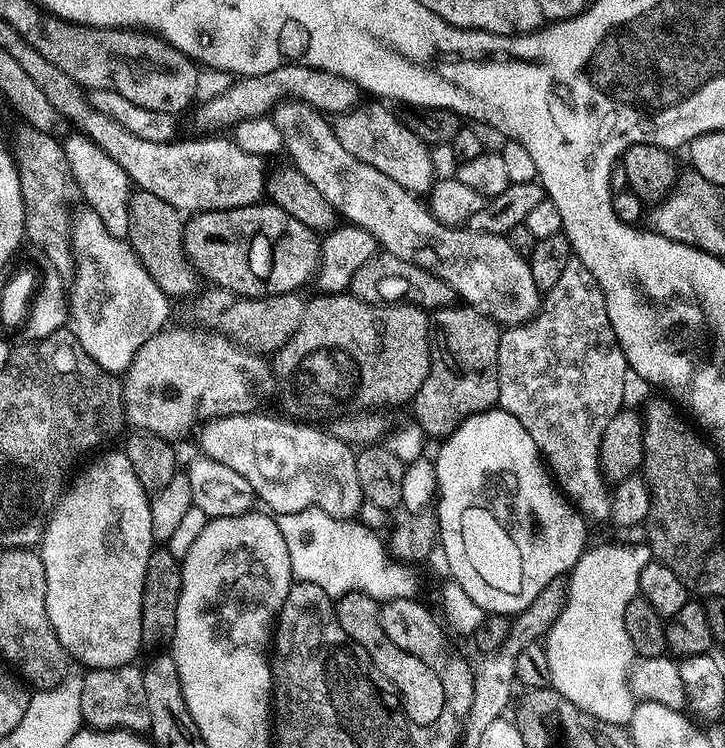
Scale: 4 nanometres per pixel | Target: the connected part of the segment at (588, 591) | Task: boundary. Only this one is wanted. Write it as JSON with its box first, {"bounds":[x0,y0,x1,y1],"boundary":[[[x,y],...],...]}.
{"bounds":[544,542,654,726],"boundary":[[[623,542],[624,544],[600,544],[597,548],[589,547],[572,567],[568,581],[568,601],[558,614],[554,626],[548,632],[544,649],[550,662],[551,687],[558,694],[570,698],[578,710],[598,718],[602,722],[610,722],[621,726],[632,719],[632,711],[637,701],[628,689],[628,674],[634,663],[634,653],[630,634],[626,634],[624,615],[626,606],[640,591],[640,571],[642,566],[650,563],[654,557],[651,548],[644,542]]]}

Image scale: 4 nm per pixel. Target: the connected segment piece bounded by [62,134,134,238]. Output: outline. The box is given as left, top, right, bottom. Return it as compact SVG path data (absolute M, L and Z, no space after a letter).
M75 135L62 140L75 191L84 195L83 203L92 208L98 218L102 218L102 226L106 226L110 234L127 237L130 230L128 199L132 197L134 188L126 170L122 170L122 166L118 166L118 162L114 162L114 158L110 158L110 154L106 154L106 150L102 150L102 146L95 144L87 135Z

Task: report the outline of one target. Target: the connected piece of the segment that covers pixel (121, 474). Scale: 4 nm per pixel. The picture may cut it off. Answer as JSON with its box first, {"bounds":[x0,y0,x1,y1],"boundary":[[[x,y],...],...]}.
{"bounds":[38,450,154,669],"boundary":[[[123,450],[108,452],[105,456],[97,455],[92,465],[81,474],[77,475],[65,487],[60,500],[52,511],[52,517],[44,528],[44,538],[38,545],[42,558],[42,566],[46,570],[46,614],[50,618],[50,626],[54,634],[58,634],[58,642],[68,651],[69,657],[80,664],[85,664],[85,669],[93,668],[120,668],[123,664],[131,664],[142,652],[142,590],[146,582],[146,566],[150,562],[154,551],[152,527],[150,526],[150,496],[145,492],[142,482],[134,475],[134,466],[130,466],[130,458]]]}

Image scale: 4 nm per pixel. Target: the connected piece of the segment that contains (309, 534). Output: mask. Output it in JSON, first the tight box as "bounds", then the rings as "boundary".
{"bounds":[275,507,420,601],"boundary":[[[310,507],[301,512],[291,512],[290,514],[279,514],[275,517],[276,525],[278,530],[282,530],[282,539],[286,541],[286,551],[290,553],[290,566],[292,567],[292,574],[296,580],[301,580],[302,582],[314,582],[318,586],[322,586],[324,591],[324,596],[328,598],[339,598],[347,594],[347,592],[365,592],[368,596],[372,596],[378,601],[393,600],[394,598],[413,598],[417,595],[416,591],[420,588],[420,580],[411,572],[409,565],[404,562],[391,562],[392,564],[387,564],[384,561],[384,552],[386,556],[386,544],[379,540],[376,536],[368,536],[368,528],[364,524],[352,524],[351,519],[347,520],[336,520],[330,514],[326,514],[320,508]]]}

